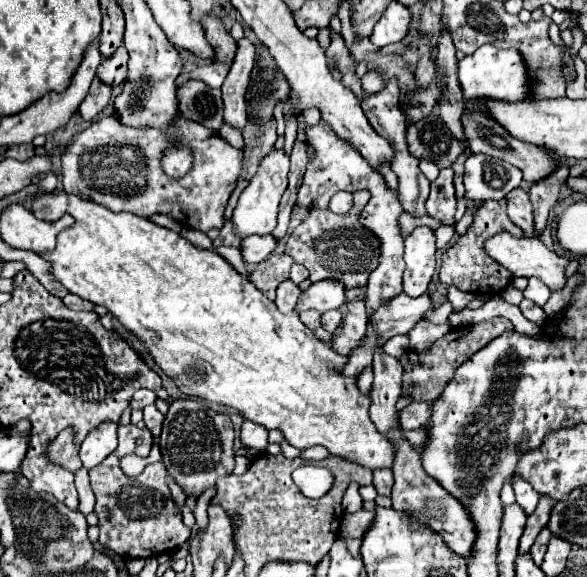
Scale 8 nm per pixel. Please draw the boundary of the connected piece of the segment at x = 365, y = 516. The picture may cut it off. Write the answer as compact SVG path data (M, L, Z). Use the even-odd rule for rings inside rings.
M358 510L354 514L346 514L344 520L342 520L342 526L344 526L344 540L348 544L348 550L354 554L354 556L360 556L360 544L362 544L362 538L368 530L368 526L372 526L372 518L374 518L374 510Z

